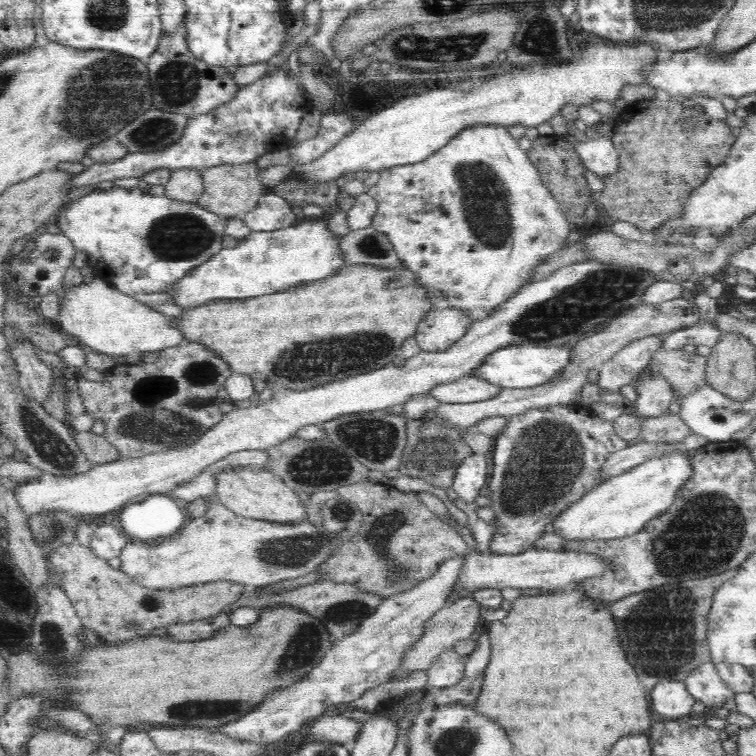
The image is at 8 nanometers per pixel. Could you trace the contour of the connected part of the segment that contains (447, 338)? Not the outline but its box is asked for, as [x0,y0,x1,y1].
[415,309,472,352]

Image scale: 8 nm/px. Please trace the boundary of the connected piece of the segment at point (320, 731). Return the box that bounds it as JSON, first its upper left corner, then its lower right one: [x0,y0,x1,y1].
[309,715,362,746]

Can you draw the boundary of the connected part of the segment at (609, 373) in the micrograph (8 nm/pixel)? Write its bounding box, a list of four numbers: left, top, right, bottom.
[597,336,662,392]

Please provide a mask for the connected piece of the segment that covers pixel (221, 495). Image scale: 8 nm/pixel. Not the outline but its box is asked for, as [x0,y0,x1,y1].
[214,466,308,523]

